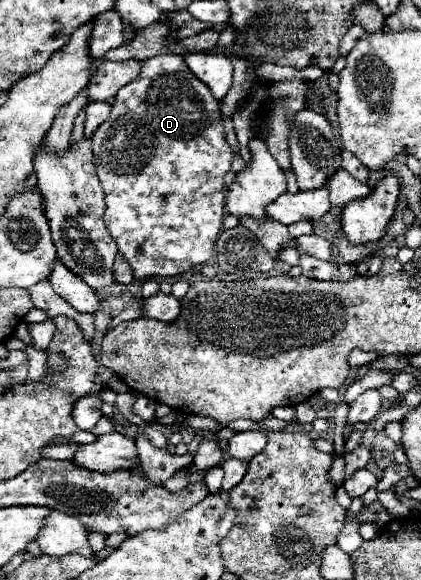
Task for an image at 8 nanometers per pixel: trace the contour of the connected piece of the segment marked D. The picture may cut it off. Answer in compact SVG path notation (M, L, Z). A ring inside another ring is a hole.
M157 55L145 59L141 75L121 87L115 95L111 117L91 139L97 177L107 201L103 221L119 251L129 261L137 281L145 281L147 277L177 277L193 267L207 265L213 255L225 213L223 177L233 161L219 109L219 101L189 71L181 55Z

